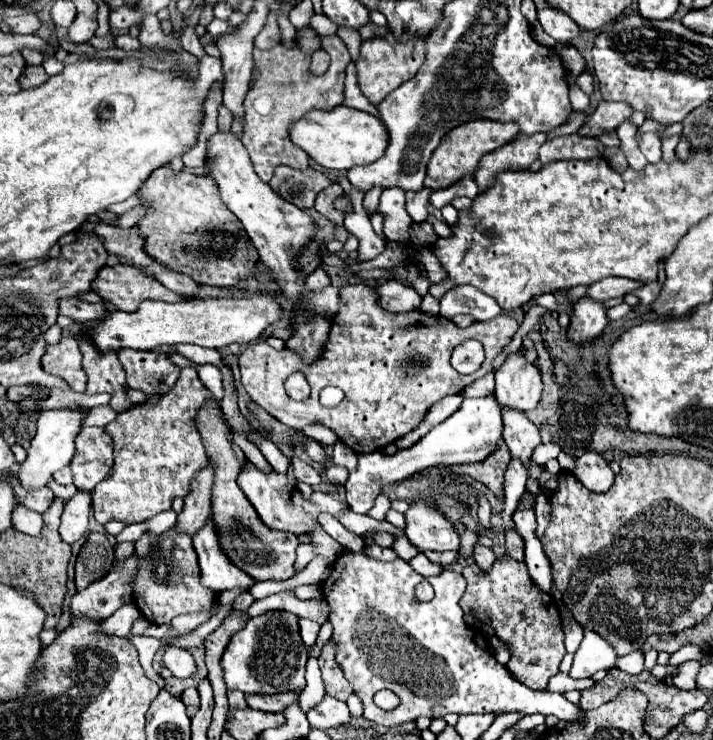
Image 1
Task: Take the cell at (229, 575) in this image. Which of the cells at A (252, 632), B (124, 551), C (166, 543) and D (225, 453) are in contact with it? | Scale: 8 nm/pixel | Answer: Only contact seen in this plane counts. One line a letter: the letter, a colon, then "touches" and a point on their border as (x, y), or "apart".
A: apart
B: apart
C: touches (199, 570)
D: touches (225, 554)

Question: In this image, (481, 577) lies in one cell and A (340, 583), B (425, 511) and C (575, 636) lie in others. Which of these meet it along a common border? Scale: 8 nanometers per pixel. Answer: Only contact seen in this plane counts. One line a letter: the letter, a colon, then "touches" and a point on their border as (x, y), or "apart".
A: touches (522, 682)
B: apart
C: touches (563, 633)

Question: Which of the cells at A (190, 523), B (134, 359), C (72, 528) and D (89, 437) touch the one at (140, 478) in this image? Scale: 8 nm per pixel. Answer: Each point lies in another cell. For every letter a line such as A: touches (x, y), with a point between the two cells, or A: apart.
A: touches (195, 478)
B: touches (173, 384)
C: touches (91, 502)
D: touches (113, 457)

